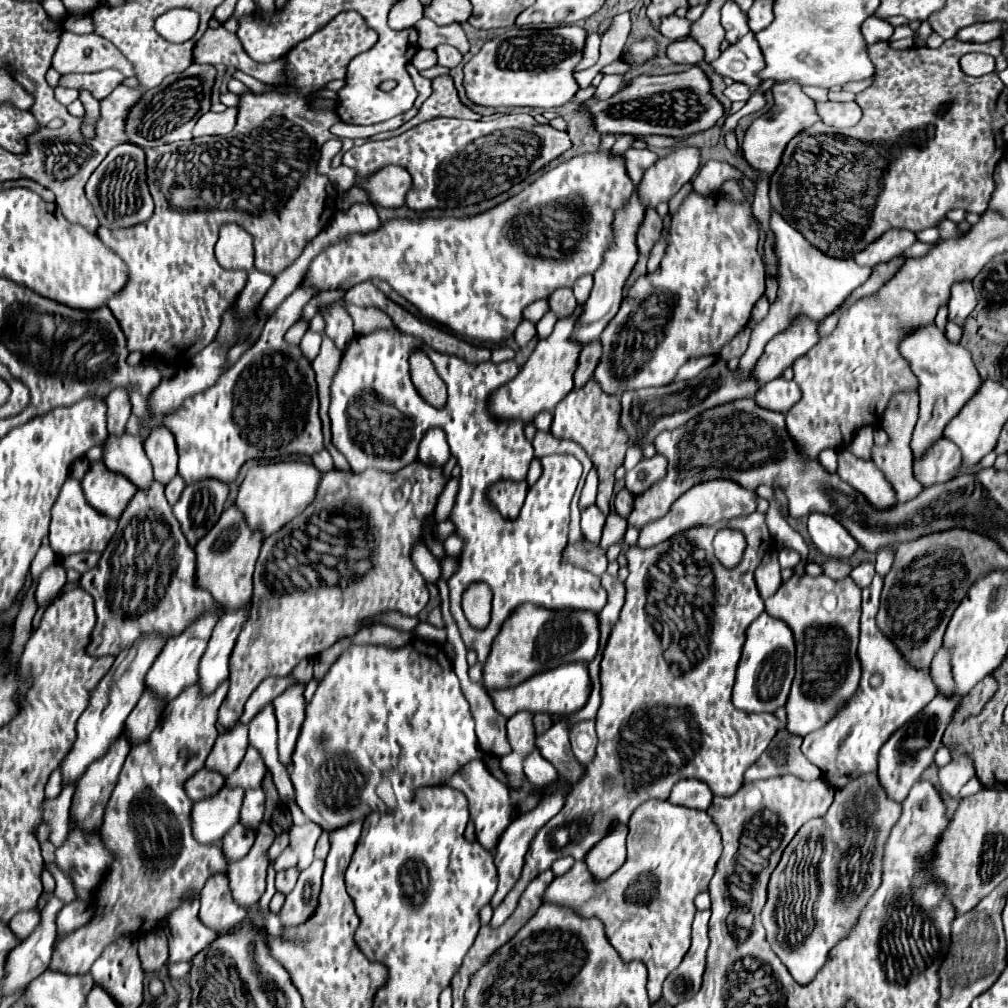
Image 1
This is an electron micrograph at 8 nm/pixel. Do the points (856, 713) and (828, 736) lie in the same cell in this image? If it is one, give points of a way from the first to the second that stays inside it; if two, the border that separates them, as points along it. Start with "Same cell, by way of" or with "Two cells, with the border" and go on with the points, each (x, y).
Same cell, by way of (832, 736)

